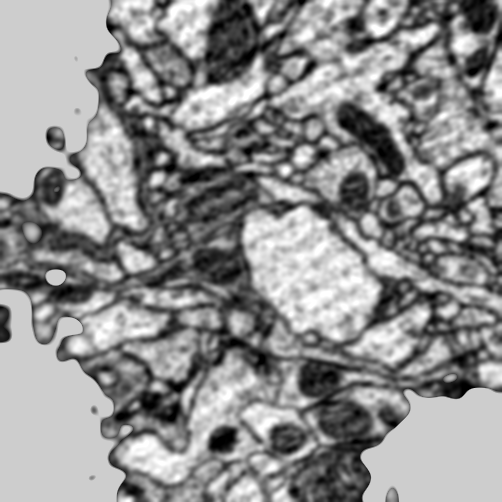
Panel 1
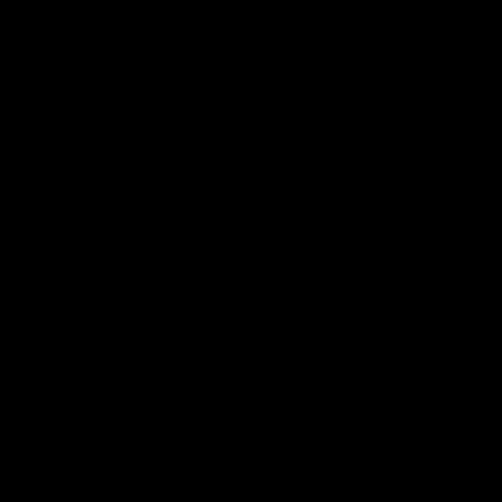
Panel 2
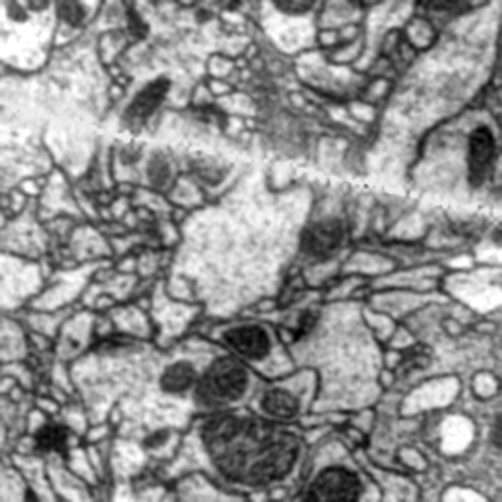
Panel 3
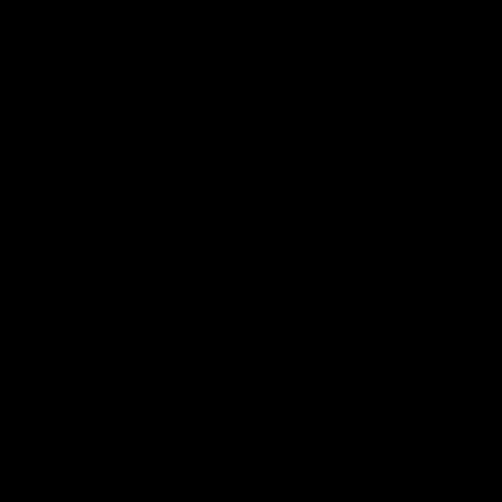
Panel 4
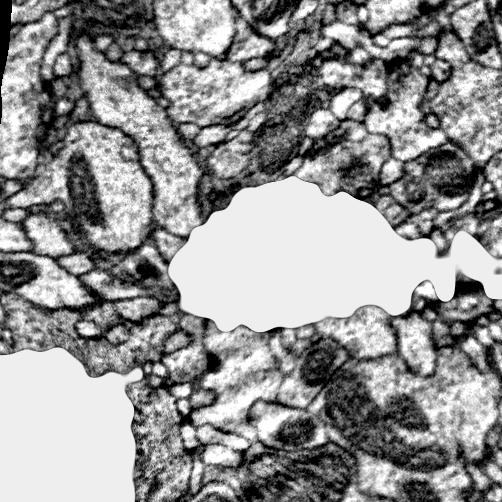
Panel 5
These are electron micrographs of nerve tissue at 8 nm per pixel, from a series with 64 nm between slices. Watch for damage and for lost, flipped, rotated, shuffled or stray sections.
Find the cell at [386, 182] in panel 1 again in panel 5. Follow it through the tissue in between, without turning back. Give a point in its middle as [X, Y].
[392, 169]

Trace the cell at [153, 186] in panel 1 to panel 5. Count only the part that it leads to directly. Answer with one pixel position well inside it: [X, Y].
[188, 130]

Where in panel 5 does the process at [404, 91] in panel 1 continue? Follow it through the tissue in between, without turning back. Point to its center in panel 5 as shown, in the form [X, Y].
[440, 70]

